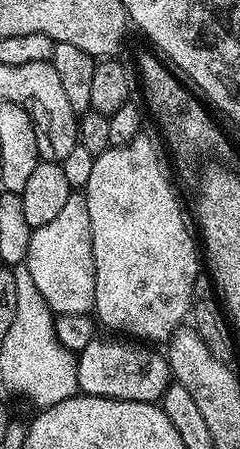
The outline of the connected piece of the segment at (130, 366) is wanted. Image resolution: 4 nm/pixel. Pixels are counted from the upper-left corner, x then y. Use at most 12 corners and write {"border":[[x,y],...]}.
{"border":[[95,338],[78,357],[78,392],[145,404],[172,382],[161,351]]}

